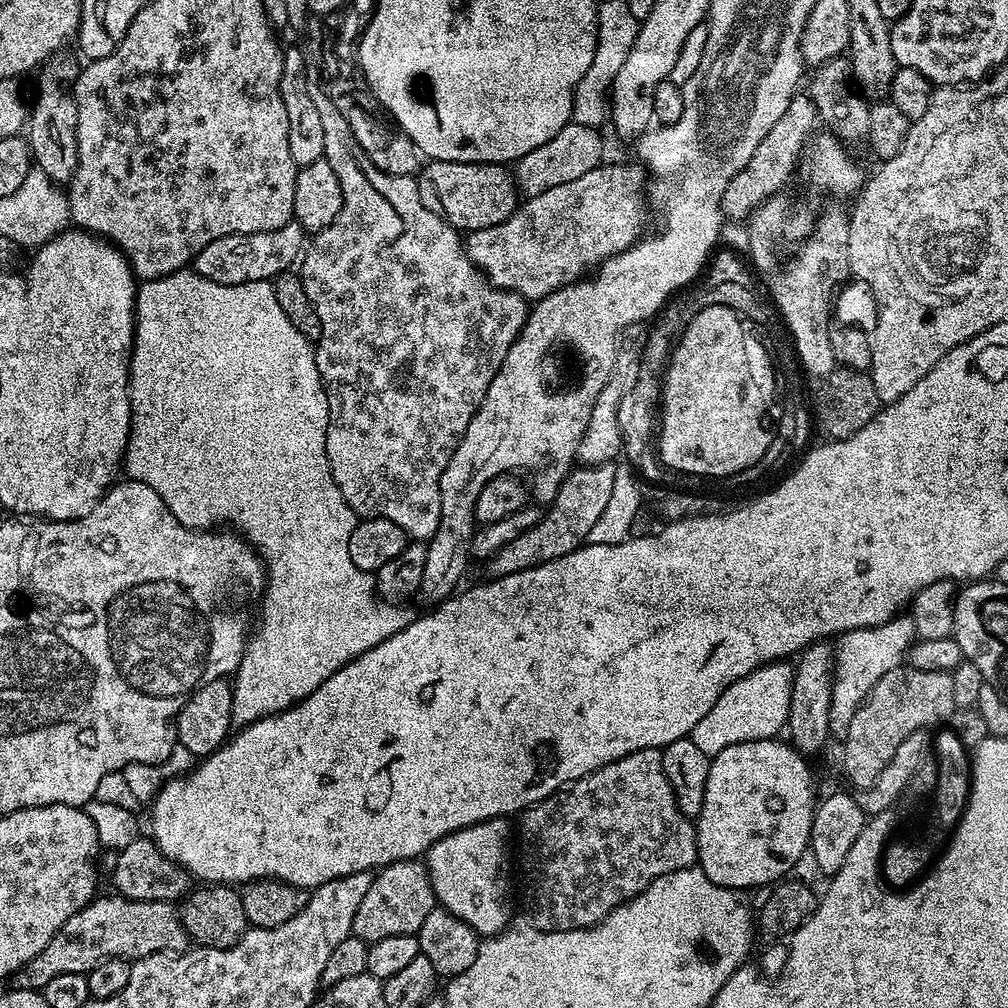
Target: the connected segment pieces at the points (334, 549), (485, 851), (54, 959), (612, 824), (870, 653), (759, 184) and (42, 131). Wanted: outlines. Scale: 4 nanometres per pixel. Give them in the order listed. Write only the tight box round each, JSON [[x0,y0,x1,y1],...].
[[123,270,414,726],[426,818,513,938],[15,894,189,990],[519,748,697,932],[830,614,916,740],[722,92,818,221],[26,50,81,185]]

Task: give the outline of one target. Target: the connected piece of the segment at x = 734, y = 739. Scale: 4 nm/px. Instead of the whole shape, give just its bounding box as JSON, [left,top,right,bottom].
[691,662,794,758]

